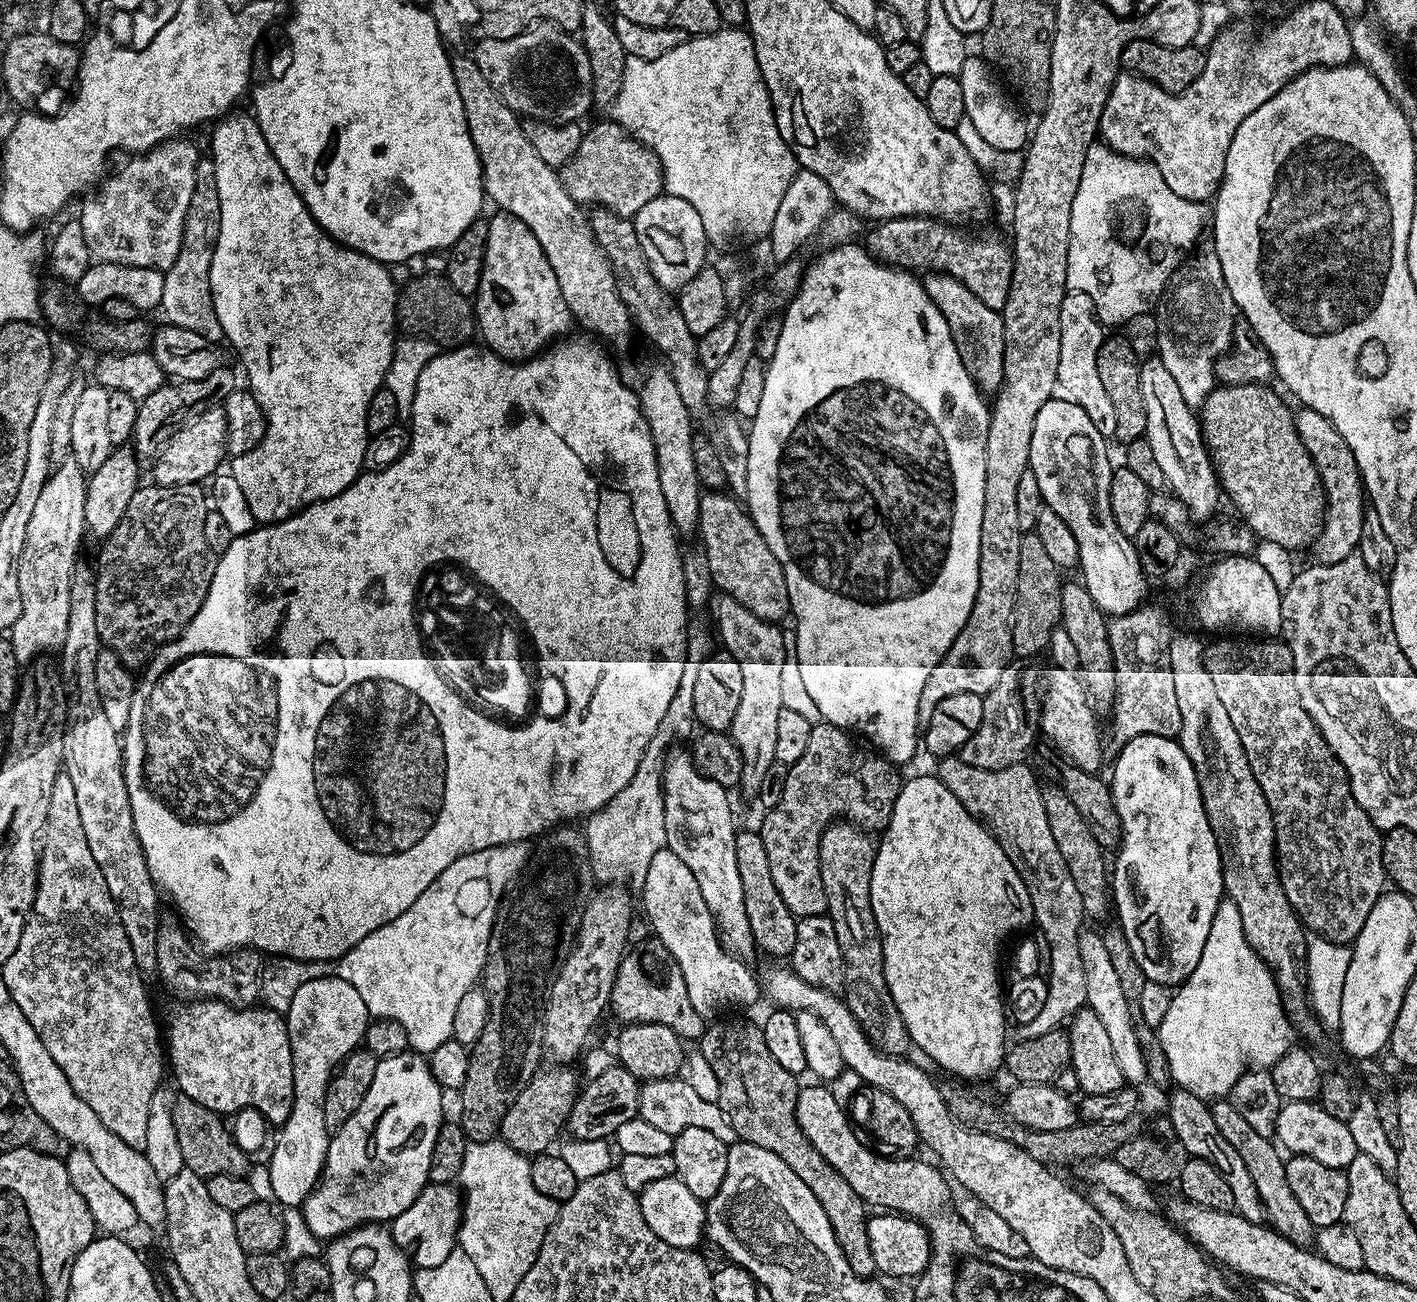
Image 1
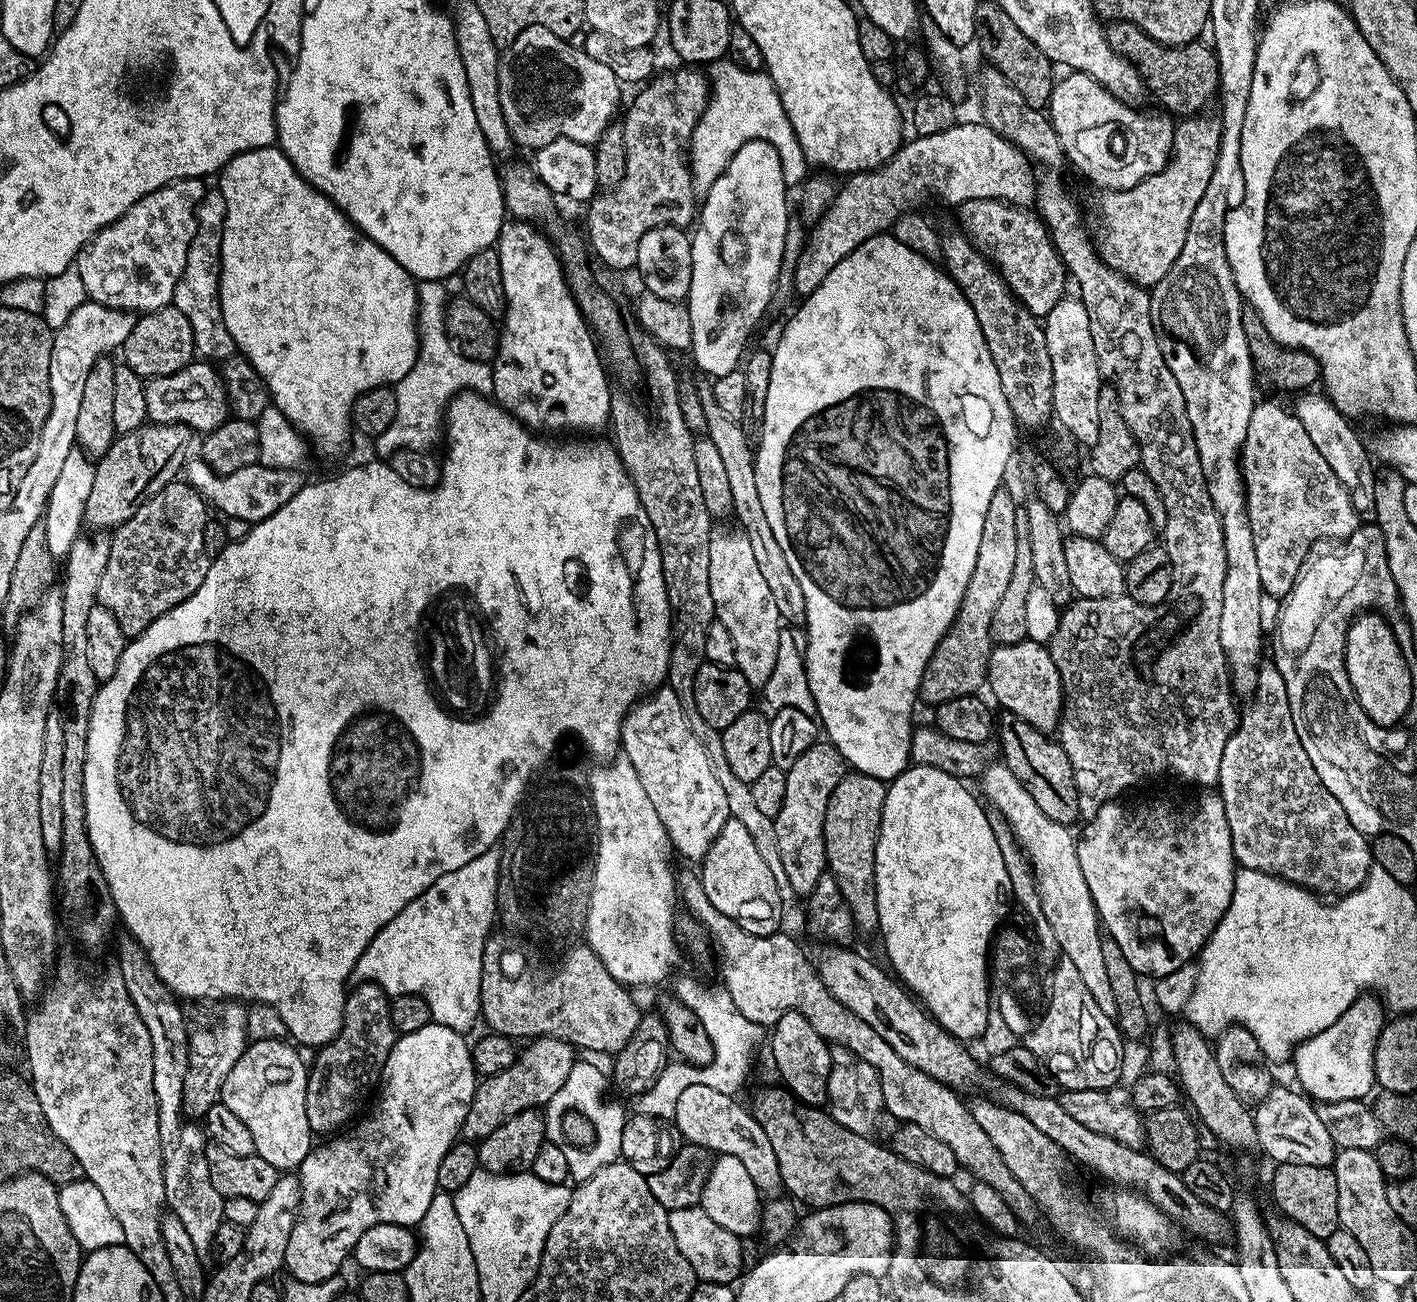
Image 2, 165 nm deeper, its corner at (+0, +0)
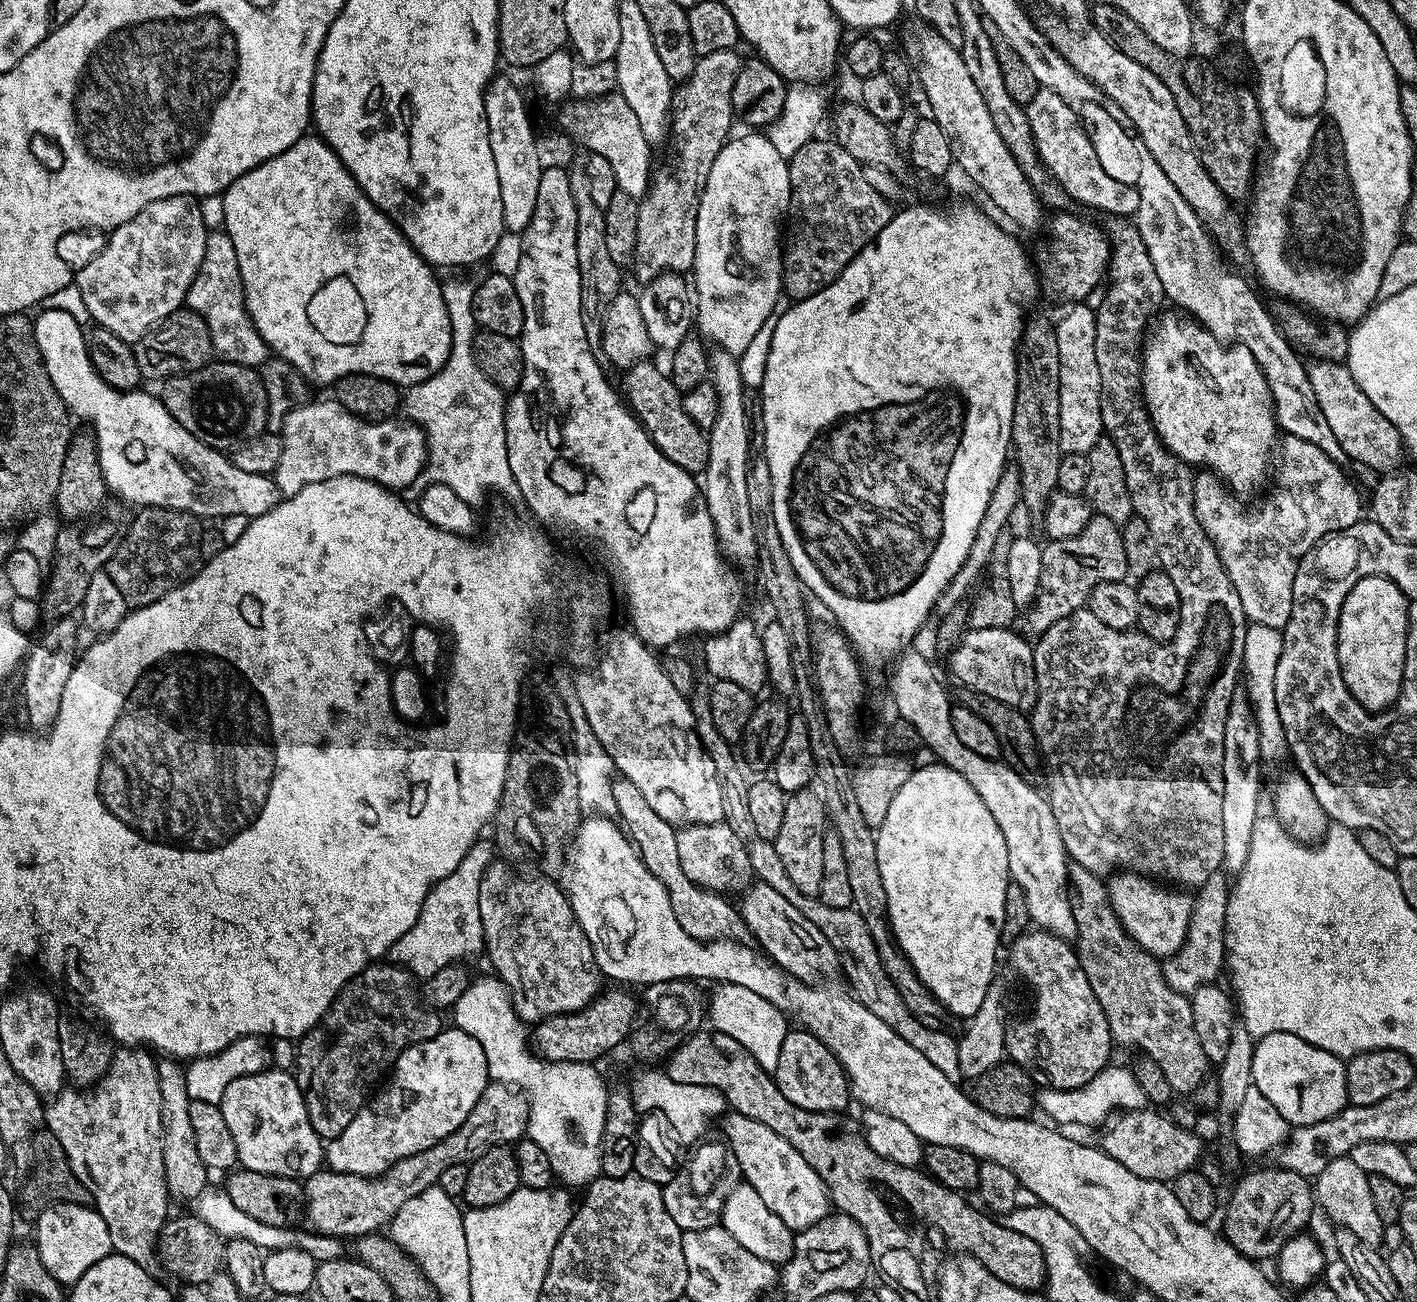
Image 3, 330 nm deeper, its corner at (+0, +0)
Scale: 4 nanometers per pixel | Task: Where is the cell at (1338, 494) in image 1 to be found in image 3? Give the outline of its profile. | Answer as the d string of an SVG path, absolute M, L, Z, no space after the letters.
M1285 435L1283 439L1279 441L1278 464L1280 460L1280 473L1278 473L1277 476L1275 473L1274 484L1276 480L1276 489L1272 492L1272 500L1266 501L1264 508L1256 508L1253 512L1243 512L1243 510L1236 505L1237 497L1233 495L1233 493L1229 491L1229 489L1225 487L1215 475L1212 474L1200 474L1204 476L1197 475L1194 480L1194 487L1190 493L1190 499L1194 506L1194 510L1196 511L1198 522L1203 526L1204 533L1206 533L1209 540L1216 545L1216 551L1220 554L1220 560L1224 564L1226 574L1230 578L1230 582L1234 586L1234 590L1242 602L1242 610L1244 611L1245 617L1247 617L1251 623L1262 624L1264 626L1274 626L1281 630L1288 625L1288 619L1290 618L1292 599L1294 598L1294 578L1296 577L1296 571L1300 565L1300 559L1316 544L1320 543L1325 536L1330 535L1332 532L1341 532L1342 529L1354 526L1362 519L1362 512L1360 512L1360 496L1356 493L1355 486L1344 477L1343 470L1340 469L1339 466L1336 465L1318 445L1311 444L1310 441L1304 439L1305 437L1303 435Z

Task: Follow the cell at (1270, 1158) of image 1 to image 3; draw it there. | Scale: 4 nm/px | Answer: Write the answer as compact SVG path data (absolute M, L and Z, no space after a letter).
M1072 864L1070 868L1070 895L1072 897L1072 914L1076 923L1074 947L1080 959L1082 970L1090 982L1090 990L1094 990L1094 998L1102 1006L1106 1014L1106 1022L1110 1026L1113 1045L1124 1048L1137 1048L1137 1053L1150 1057L1158 1066L1162 1066L1162 1074L1166 1074L1166 1082L1170 1082L1173 1093L1195 1093L1205 1083L1210 1063L1197 1031L1194 1030L1194 1019L1191 1013L1189 997L1176 992L1168 985L1164 977L1161 961L1143 949L1123 928L1115 913L1114 906L1108 896L1108 885L1096 873L1086 870L1081 864Z

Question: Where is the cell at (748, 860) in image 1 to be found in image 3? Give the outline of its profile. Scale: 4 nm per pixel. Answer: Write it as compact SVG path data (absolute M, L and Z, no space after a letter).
M723 822L718 824L690 824L677 831L678 858L682 862L682 870L690 882L700 888L708 888L711 892L721 894L739 893L753 883L750 854L746 854L746 846L734 830Z

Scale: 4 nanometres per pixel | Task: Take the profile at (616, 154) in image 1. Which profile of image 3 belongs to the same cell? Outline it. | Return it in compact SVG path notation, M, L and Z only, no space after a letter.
M727 48L714 54L706 54L697 59L690 78L683 81L672 94L672 119L670 121L670 140L676 143L676 165L669 172L657 171L648 186L648 192L640 201L638 214L638 242L634 257L634 269L640 282L647 282L661 276L663 272L688 274L692 271L694 254L696 253L696 215L700 205L700 195L706 186L706 178L710 178L710 166L714 166L714 158L724 149L730 139L734 113L732 111L732 91L734 78L738 78L738 70L742 63L739 51Z

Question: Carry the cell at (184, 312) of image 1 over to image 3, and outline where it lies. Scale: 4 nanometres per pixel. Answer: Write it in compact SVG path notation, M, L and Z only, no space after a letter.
M223 230L209 231L206 238L206 254L202 254L202 266L188 291L187 307L204 319L210 330L212 351L220 360L259 369L270 359L267 342L258 334L244 301L242 270L238 270L238 250Z

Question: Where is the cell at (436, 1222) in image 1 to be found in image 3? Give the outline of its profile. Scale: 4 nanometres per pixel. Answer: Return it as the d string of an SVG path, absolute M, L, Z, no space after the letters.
M214 1188L205 1189L203 1194L194 1202L194 1212L200 1220L206 1222L208 1226L225 1239L240 1237L244 1241L254 1243L254 1245L264 1249L266 1252L274 1249L300 1249L310 1254L317 1263L340 1260L346 1254L344 1252L345 1241L339 1237L322 1235L315 1230L307 1230L308 1232L298 1230L296 1226L284 1225L276 1227L255 1221L250 1215L238 1209L238 1206L231 1202L229 1196L220 1188L216 1188L216 1190Z

